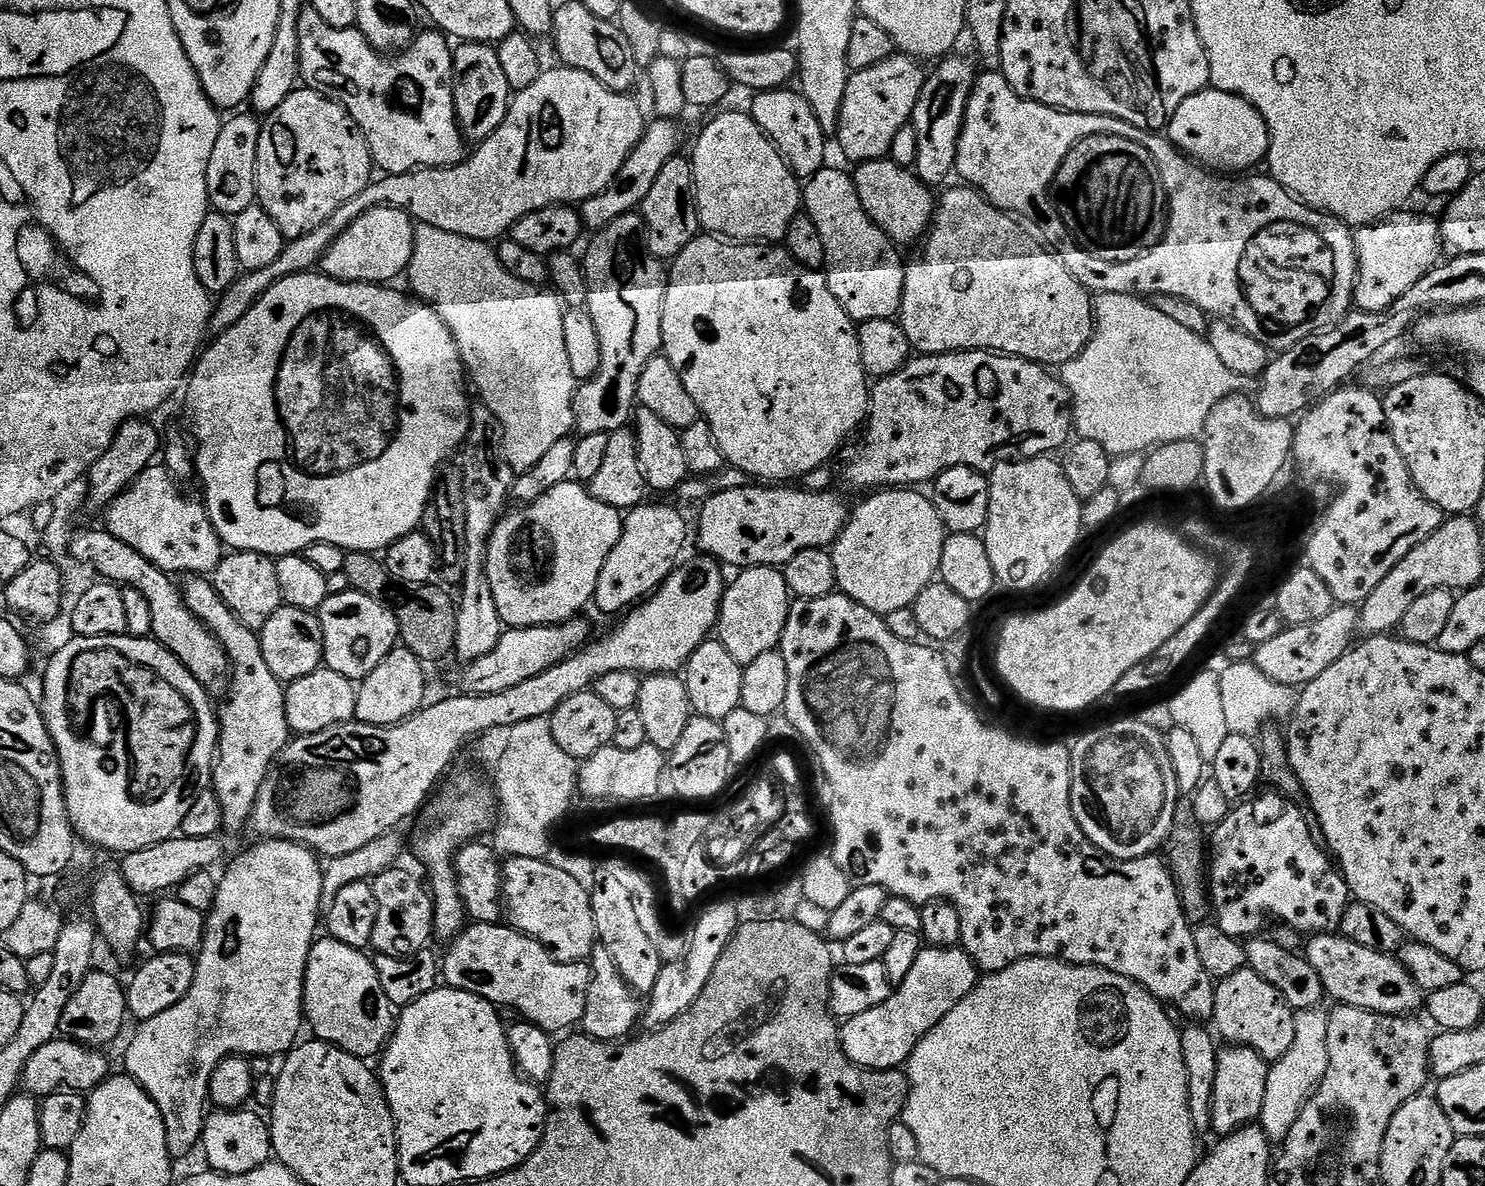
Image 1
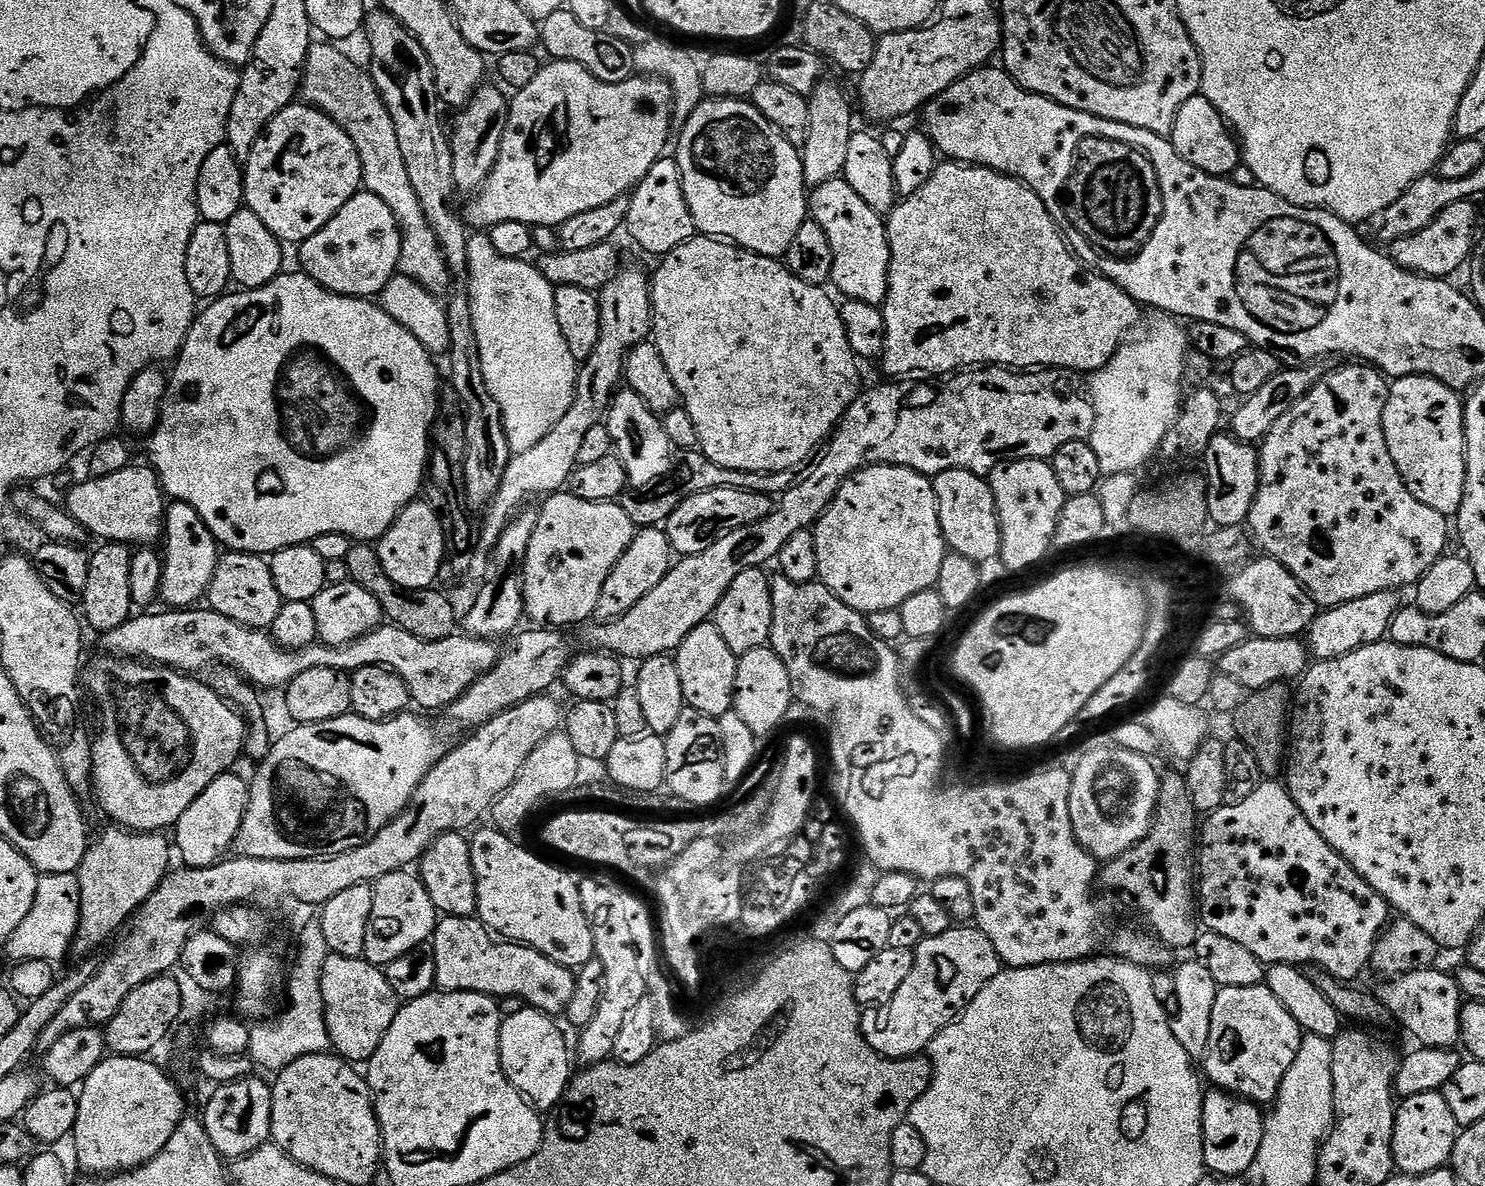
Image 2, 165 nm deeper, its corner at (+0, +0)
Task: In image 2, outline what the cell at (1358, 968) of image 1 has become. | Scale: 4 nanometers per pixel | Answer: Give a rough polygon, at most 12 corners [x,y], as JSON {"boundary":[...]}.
{"boundary":[[1420,968],[1378,988],[1425,1048],[1460,1044],[1455,975]]}

